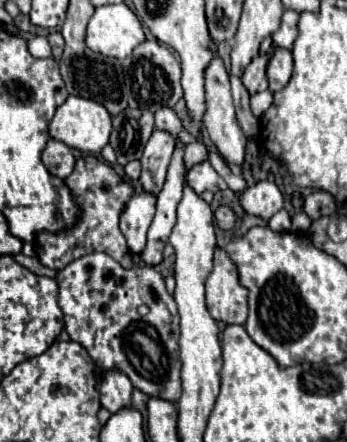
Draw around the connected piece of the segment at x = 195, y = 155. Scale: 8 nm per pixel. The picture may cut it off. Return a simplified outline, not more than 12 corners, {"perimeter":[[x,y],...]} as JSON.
{"perimeter":[[202,139],[184,147],[186,173],[210,159]]}

